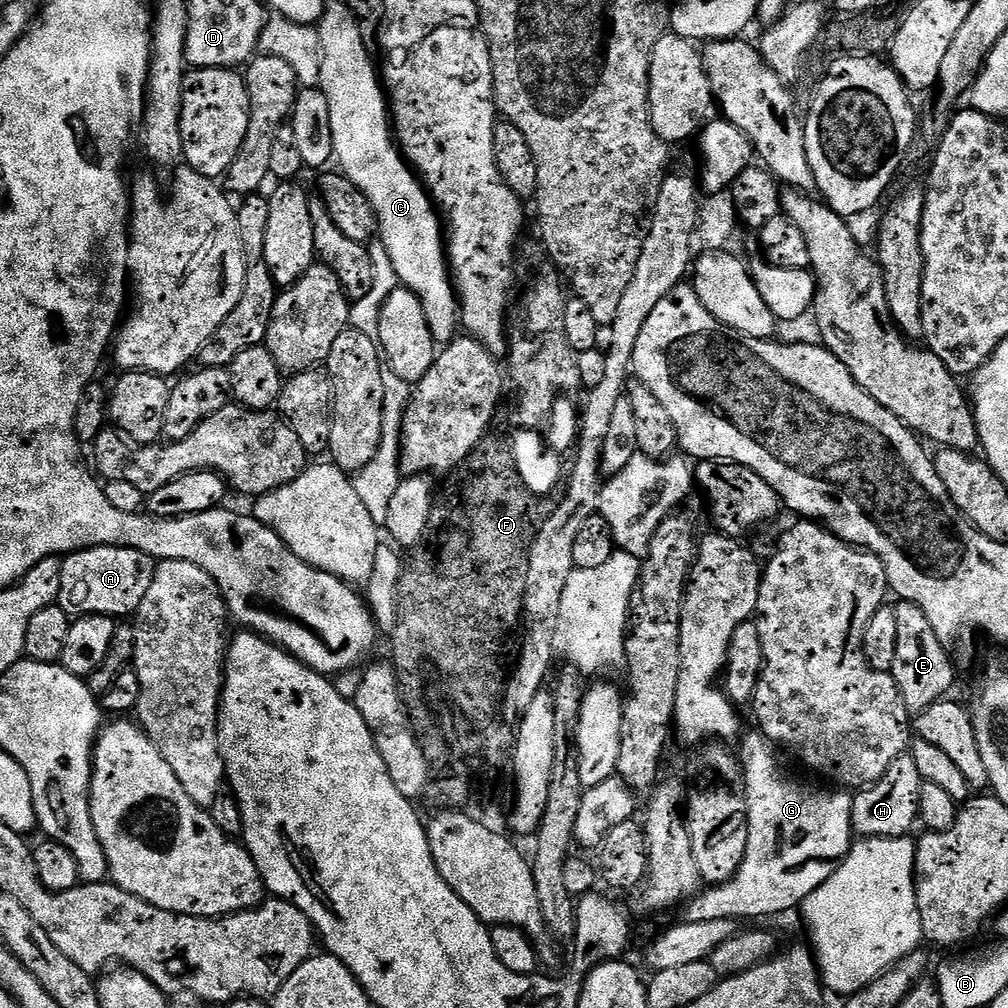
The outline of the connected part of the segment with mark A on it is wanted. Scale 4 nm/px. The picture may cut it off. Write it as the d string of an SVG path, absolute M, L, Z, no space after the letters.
M98 546L97 548L83 548L80 552L69 552L63 557L63 561L62 586L58 603L60 608L66 610L66 614L73 618L82 616L131 617L146 598L146 590L150 590L150 582L154 582L157 565L157 561L151 556L142 554L138 550L114 546Z

